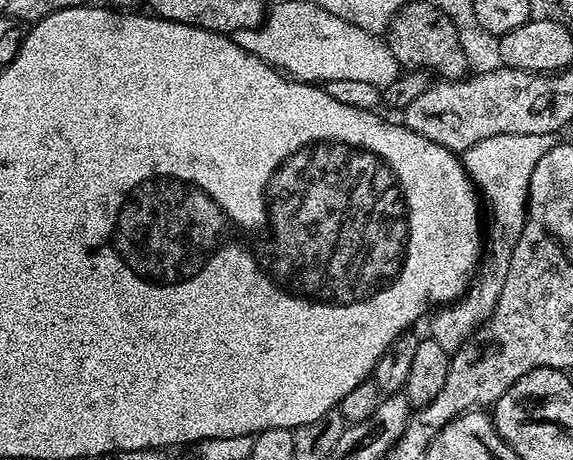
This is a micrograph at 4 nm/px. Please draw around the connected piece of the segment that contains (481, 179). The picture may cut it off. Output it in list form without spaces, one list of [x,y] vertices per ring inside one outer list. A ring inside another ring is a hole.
[[[498,134],[494,138],[482,138],[482,142],[474,142],[462,154],[462,163],[472,183],[476,185],[479,195],[486,201],[486,212],[492,215],[492,229],[486,232],[486,251],[464,293],[458,300],[441,307],[440,312],[432,320],[432,332],[430,339],[438,342],[442,350],[449,354],[457,352],[463,344],[472,339],[476,329],[488,319],[498,302],[498,294],[502,294],[502,282],[506,282],[506,270],[510,270],[510,258],[514,246],[520,237],[520,231],[524,225],[524,217],[528,207],[528,183],[530,174],[534,174],[534,166],[538,166],[538,158],[546,154],[554,143],[552,136],[539,136],[538,134]]]

